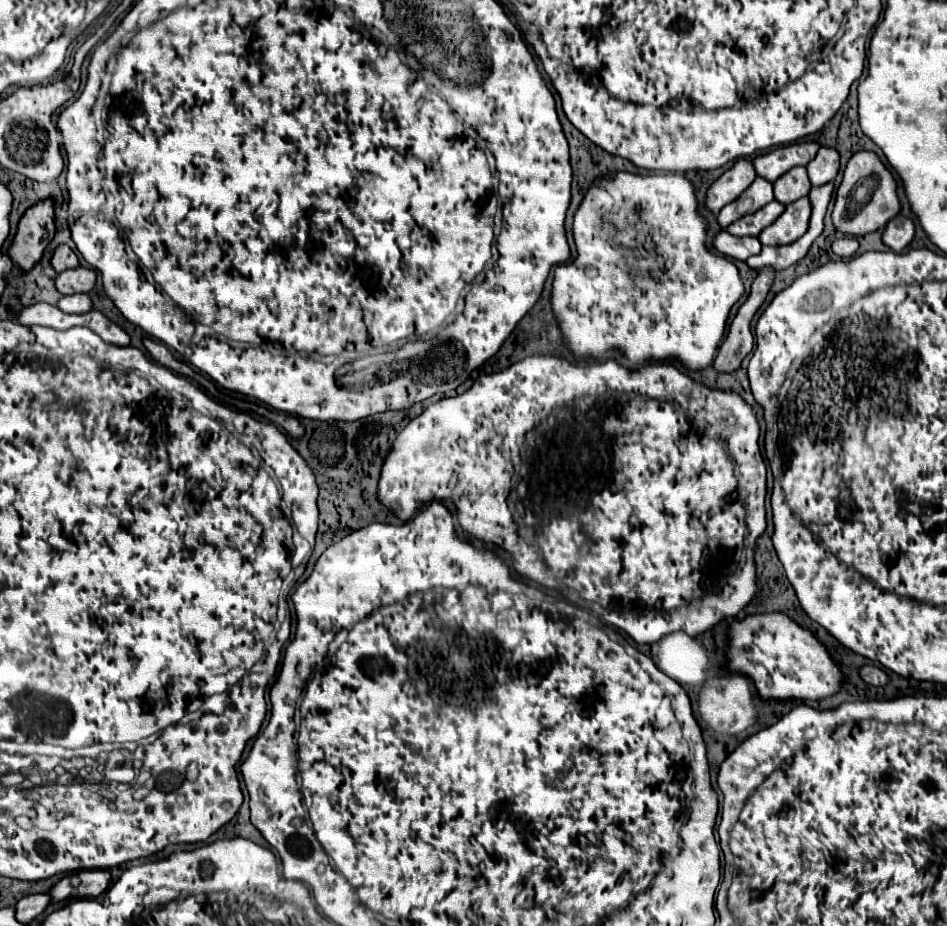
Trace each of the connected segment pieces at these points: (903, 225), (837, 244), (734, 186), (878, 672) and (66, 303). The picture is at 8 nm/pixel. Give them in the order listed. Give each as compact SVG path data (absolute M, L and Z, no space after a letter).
M907 216L893 218L883 232L883 242L895 252L901 252L903 248L907 248L913 238L915 238L915 224Z
M845 236L845 238L835 240L831 248L833 248L833 252L839 254L841 258L851 258L851 256L859 250L859 242L857 242L855 238L851 238L851 236Z
M737 160L733 168L729 168L709 190L707 190L707 208L711 212L719 212L725 204L739 198L751 182L757 178L751 160Z
M863 666L861 668L861 678L871 686L887 686L891 682L891 678L877 666Z
M71 294L71 296L63 296L57 306L67 314L81 314L81 312L89 312L93 308L93 302L89 294Z

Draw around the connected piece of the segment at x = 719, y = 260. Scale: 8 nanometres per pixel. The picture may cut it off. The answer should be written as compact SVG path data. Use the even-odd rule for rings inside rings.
M620 172L613 182L604 183L602 188L589 188L574 215L573 236L575 244L577 244L577 258L569 266L559 266L555 270L551 292L552 310L557 318L557 324L561 328L563 344L569 348L569 352L577 360L581 360L581 358L601 358L601 356L607 356L609 352L621 352L623 358L633 366L645 366L649 362L663 362L663 360L677 360L687 370L695 370L695 372L701 372L707 366L711 366L713 358L717 356L717 348L719 348L719 344L725 336L729 312L731 312L733 304L737 304L747 294L747 290L743 286L743 280L741 280L741 274L739 274L739 268L735 266L735 262L731 258L721 256L721 254L707 248L707 242L705 242L707 240L707 228L709 228L709 222L699 214L695 184L687 176L685 178L653 178L653 176L629 175L629 172ZM631 248L634 248L634 251L641 252L643 257L647 252L653 252L653 250L659 252L659 256L663 258L663 266L665 266L665 270L659 272L659 280L661 280L659 286L647 288L647 292L643 292L636 286L633 275L626 267L631 262L627 258L635 256L635 254L631 254Z

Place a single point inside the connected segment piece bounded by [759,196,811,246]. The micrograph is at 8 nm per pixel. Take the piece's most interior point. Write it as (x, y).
(793, 224)

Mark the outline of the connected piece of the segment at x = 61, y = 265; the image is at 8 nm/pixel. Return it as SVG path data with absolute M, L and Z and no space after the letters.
M61 244L61 246L57 246L55 252L53 252L51 266L55 268L55 272L63 272L63 270L67 270L67 268L77 268L77 266L79 266L79 260L77 260L75 252L73 252L67 244Z

